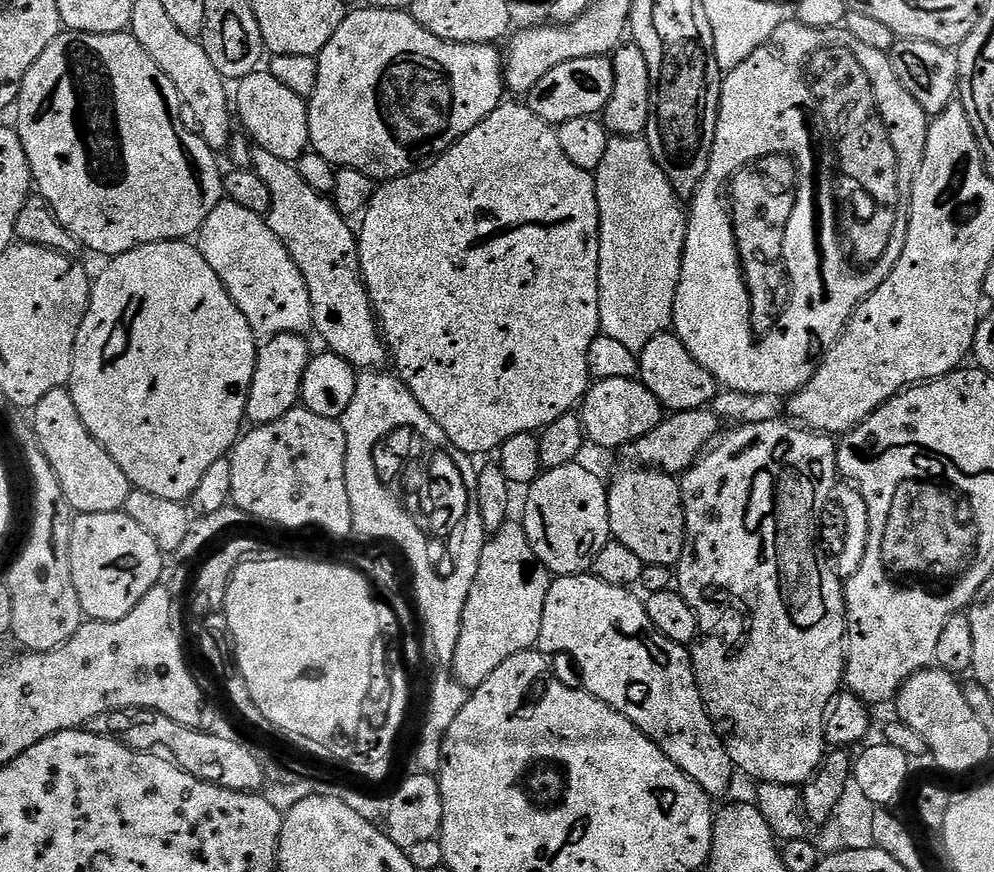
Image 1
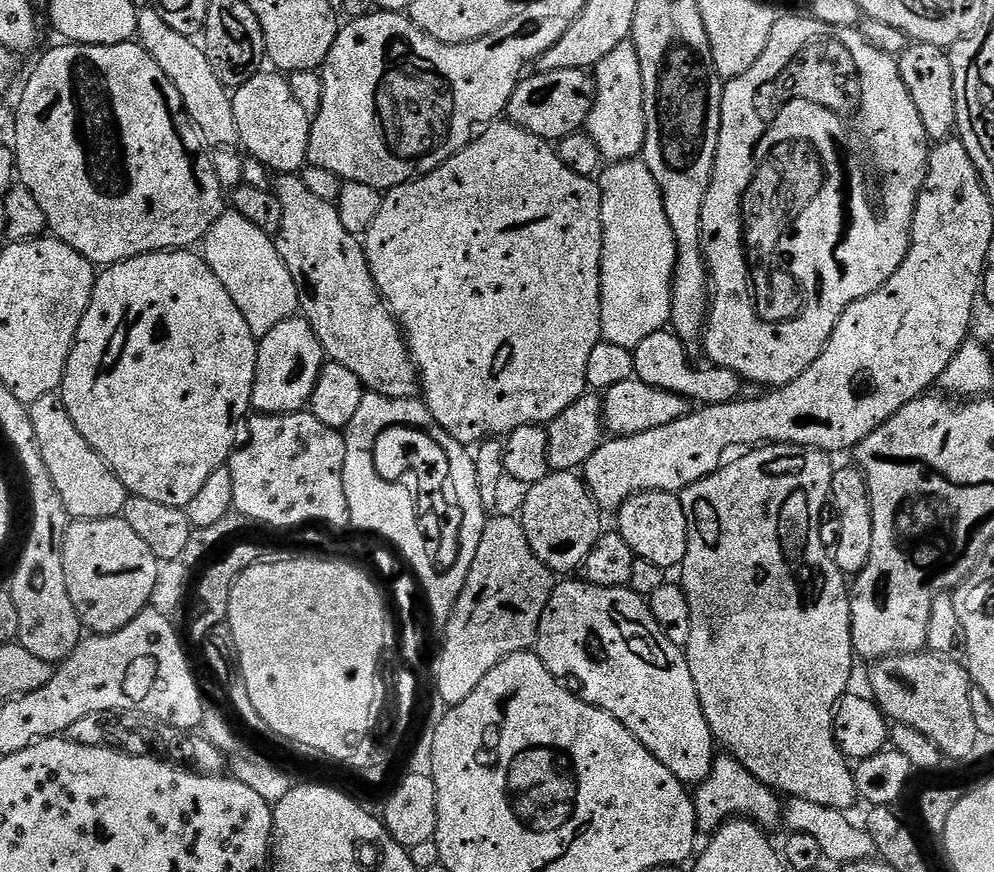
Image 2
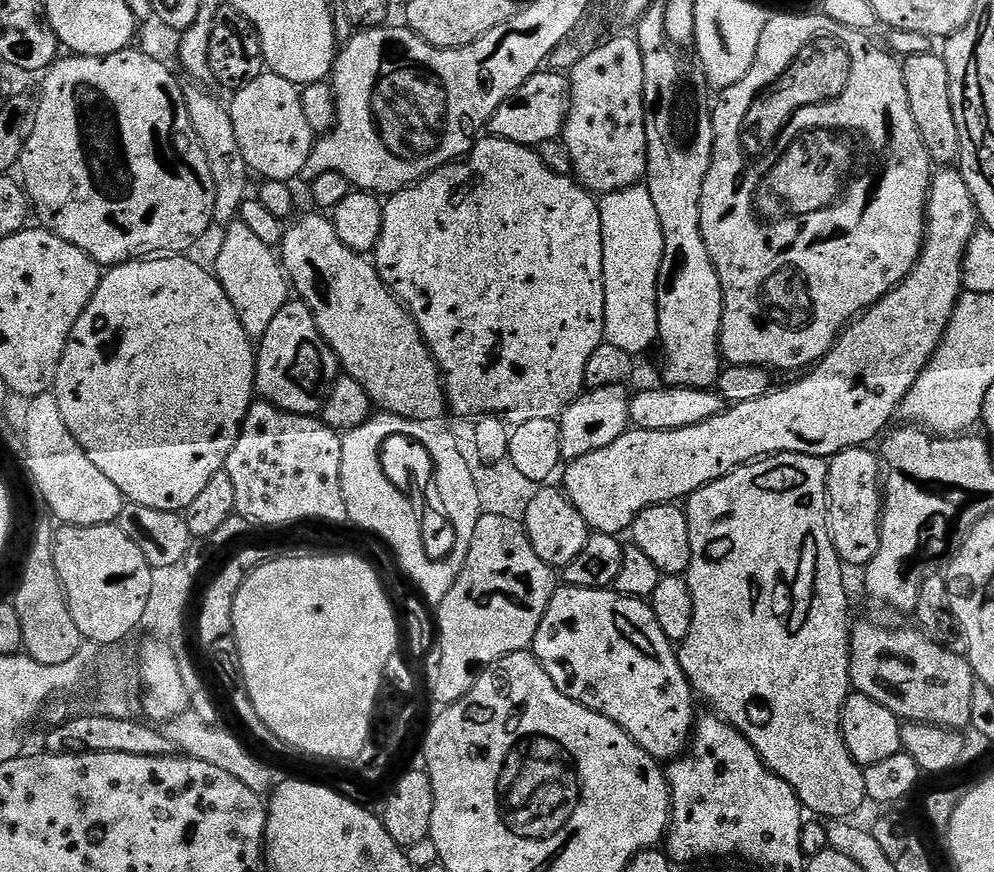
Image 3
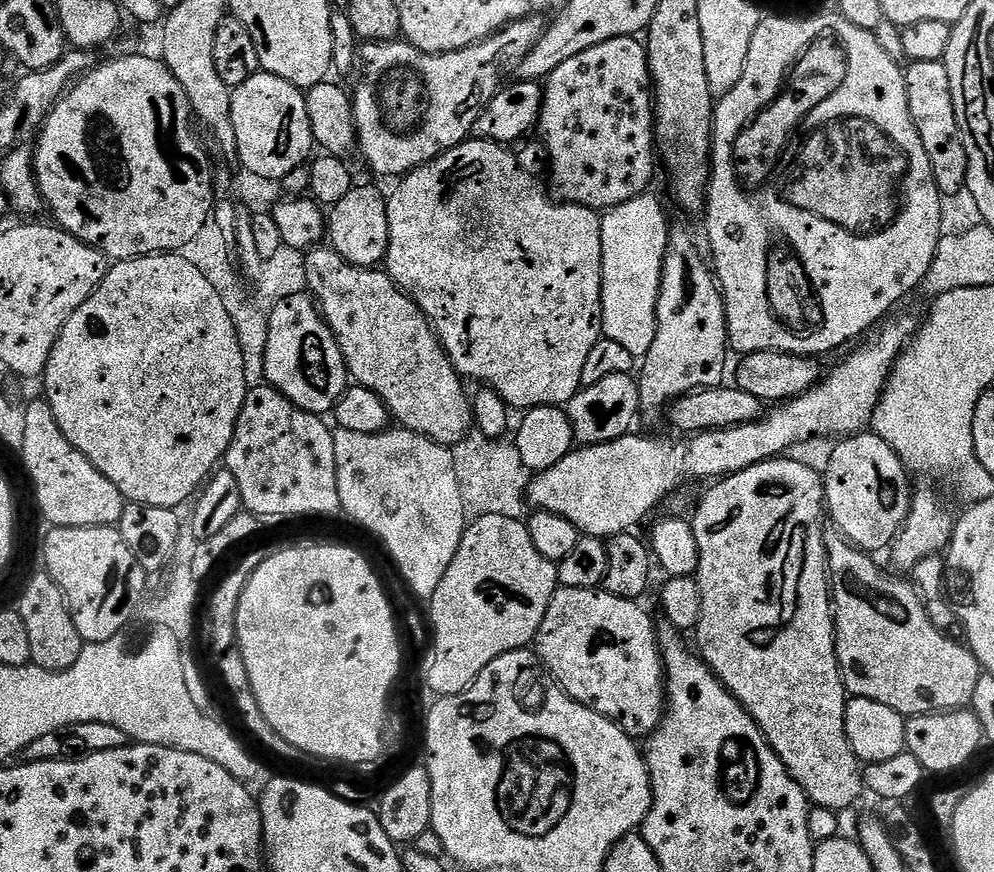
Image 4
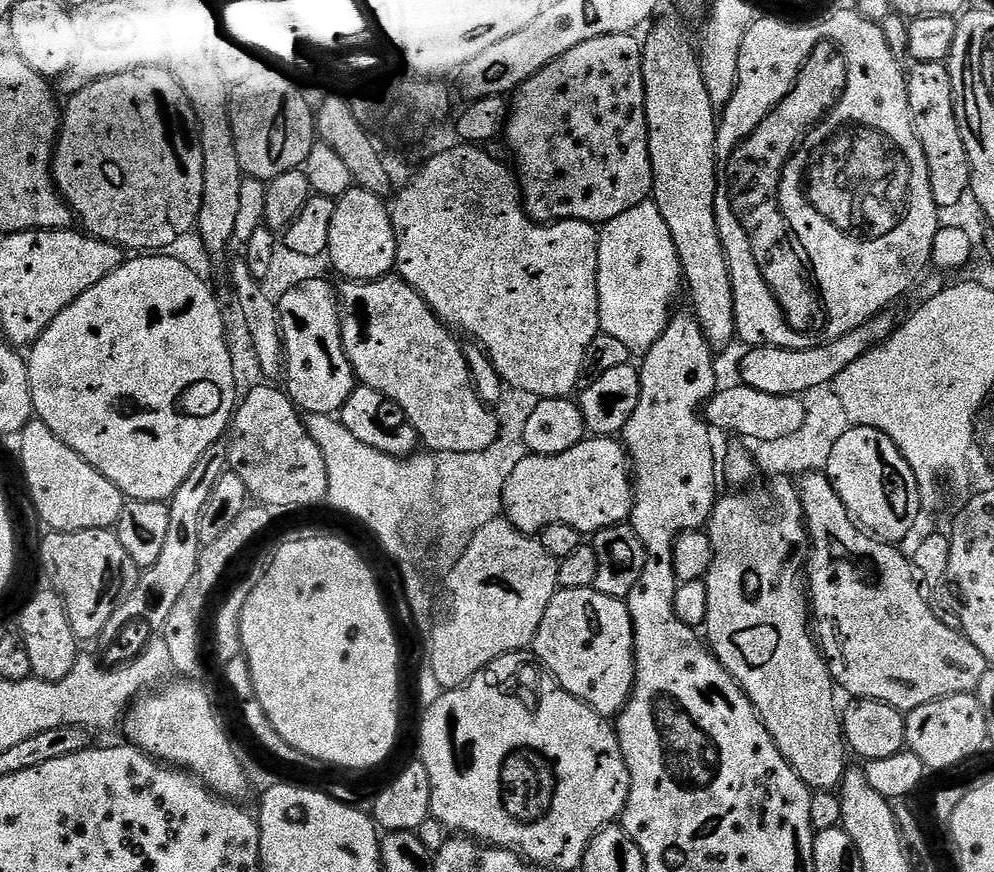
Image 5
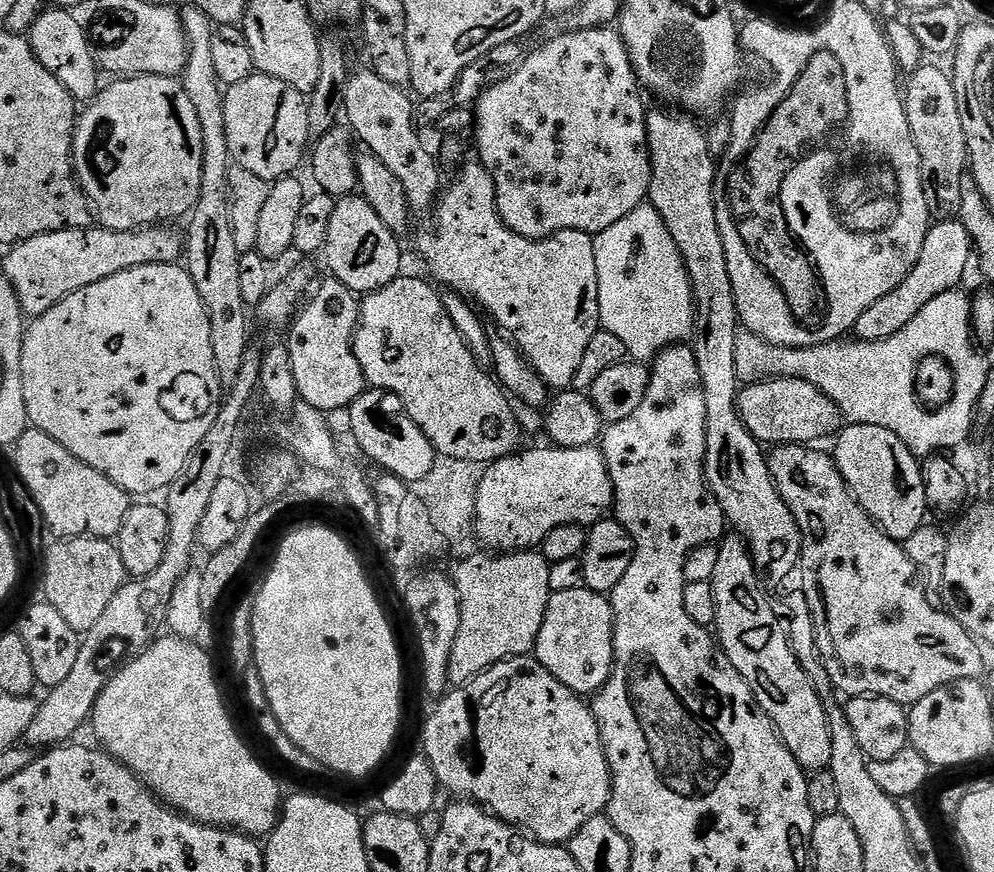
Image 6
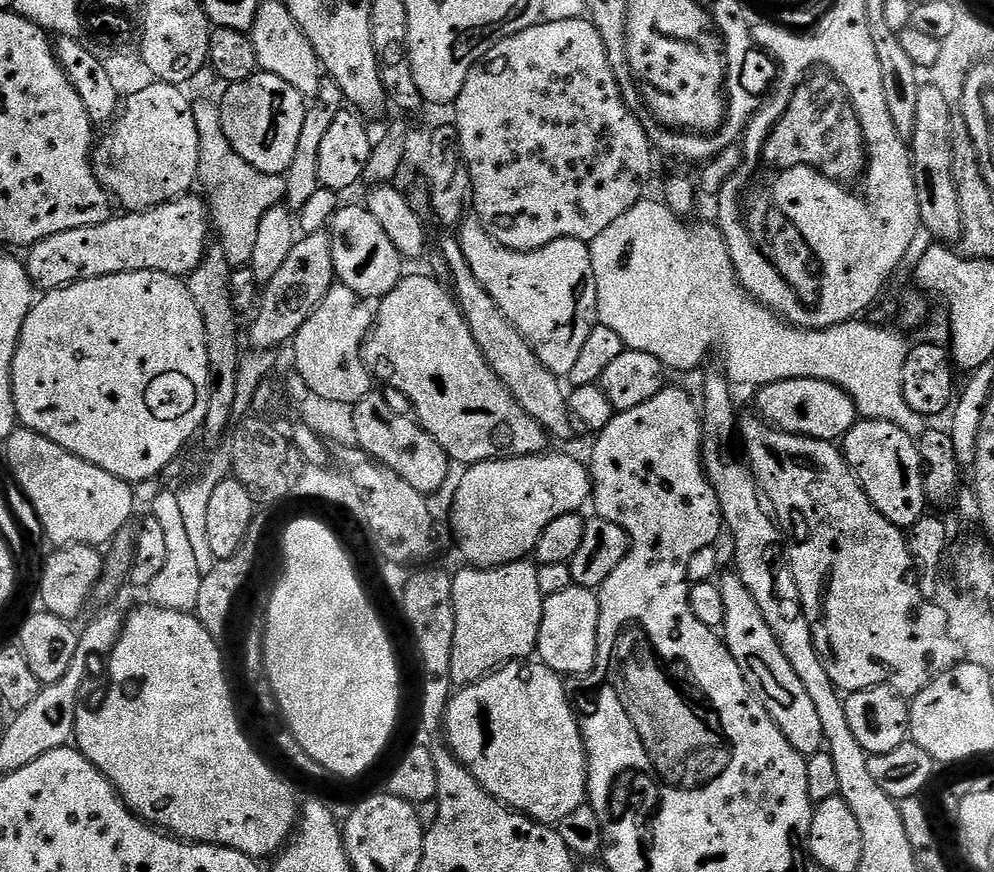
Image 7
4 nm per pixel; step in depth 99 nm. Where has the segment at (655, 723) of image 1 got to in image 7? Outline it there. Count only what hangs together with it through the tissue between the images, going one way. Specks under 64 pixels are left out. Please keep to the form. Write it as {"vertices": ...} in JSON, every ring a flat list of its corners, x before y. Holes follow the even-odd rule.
{"vertices":[[575,586,544,597,542,626,538,630,536,652,539,663,561,677,583,678,591,672,598,658,598,614,600,597,593,589]]}

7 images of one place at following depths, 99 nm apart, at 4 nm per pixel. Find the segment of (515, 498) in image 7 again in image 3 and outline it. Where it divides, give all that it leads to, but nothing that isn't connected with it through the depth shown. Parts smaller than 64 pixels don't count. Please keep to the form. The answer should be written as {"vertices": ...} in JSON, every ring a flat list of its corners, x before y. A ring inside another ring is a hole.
{"vertices":[[959,170,937,171,932,177,932,187,928,189,924,247,920,250,920,257,912,273,867,312,857,316,840,333,832,351,827,352,823,360,804,374,809,376,785,388,769,390,762,398,754,398,754,402,725,407,724,411,714,418,706,418,706,422,698,426,661,432,633,427,610,442,610,446,602,446,602,450,594,450,594,454,582,454,582,458,571,461,567,465,568,469,563,469,564,495,579,510,592,532,605,532,619,537,620,532,627,533,631,529,632,523,647,508,683,501,693,492,753,460,777,456,779,452,831,458,851,448,871,445,871,440,889,427,887,424,891,422,892,416,894,420,899,413,900,403,914,382,918,382,922,370,944,338,944,331,962,295,964,256,977,229,976,203,962,174]]}

